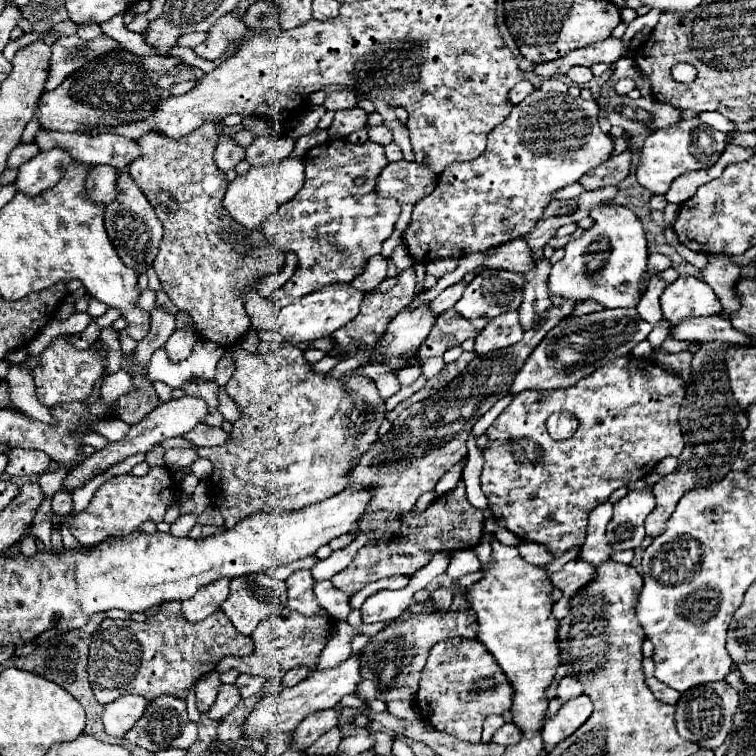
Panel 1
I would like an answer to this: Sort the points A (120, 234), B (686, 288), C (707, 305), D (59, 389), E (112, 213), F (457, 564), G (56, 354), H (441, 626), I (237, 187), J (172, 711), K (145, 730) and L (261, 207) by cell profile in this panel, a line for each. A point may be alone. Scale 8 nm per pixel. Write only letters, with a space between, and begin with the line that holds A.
A E
B C
D G
F
H
I L
J K

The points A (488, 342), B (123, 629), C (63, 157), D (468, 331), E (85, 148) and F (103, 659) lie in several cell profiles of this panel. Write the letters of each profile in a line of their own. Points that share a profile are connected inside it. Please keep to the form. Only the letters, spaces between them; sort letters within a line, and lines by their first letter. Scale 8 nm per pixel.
A
B F
C
D
E

